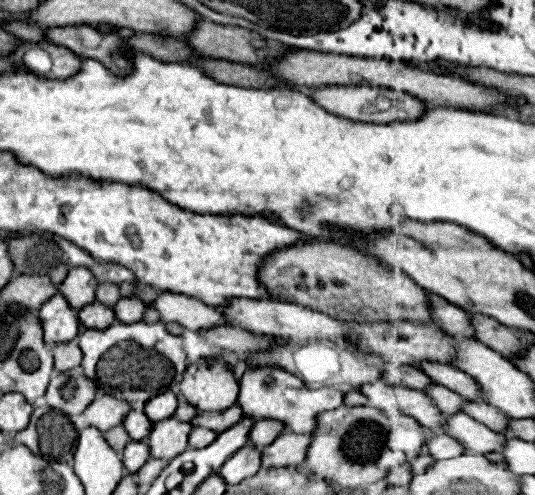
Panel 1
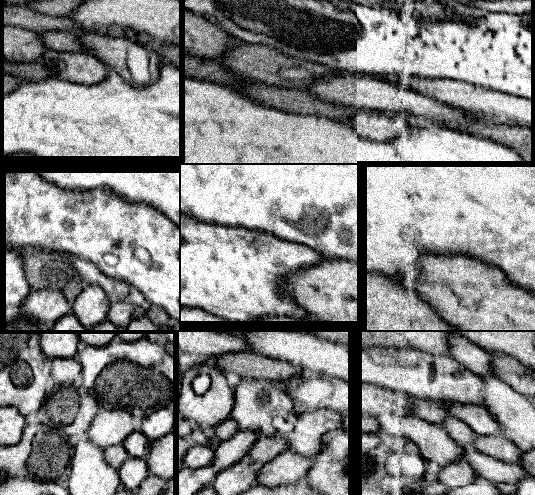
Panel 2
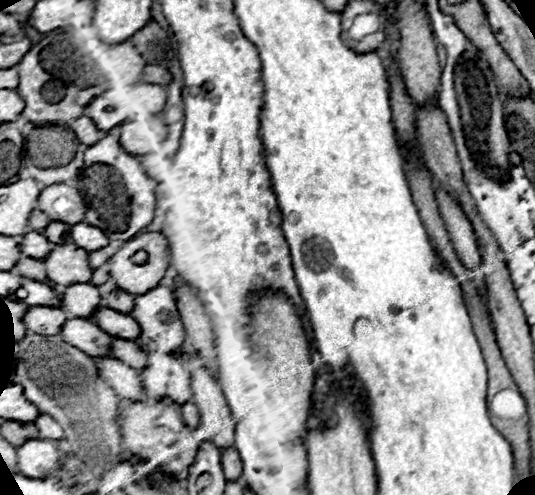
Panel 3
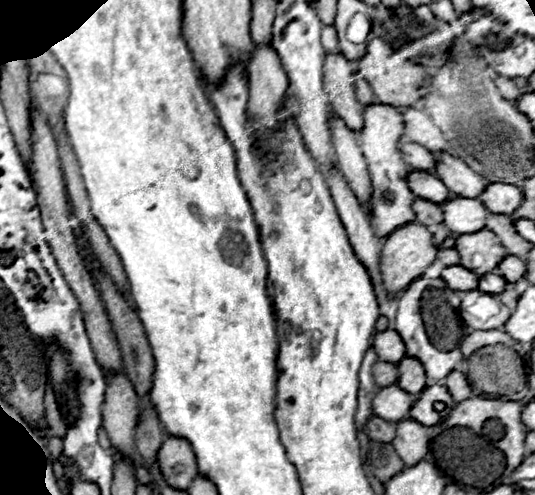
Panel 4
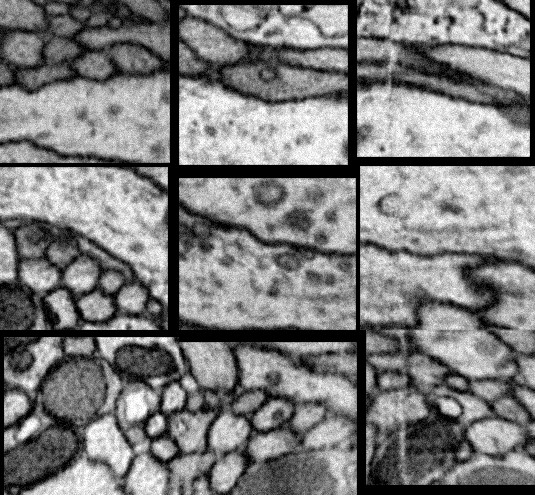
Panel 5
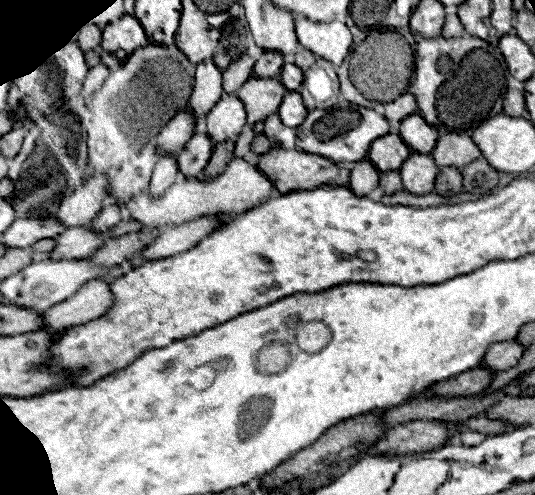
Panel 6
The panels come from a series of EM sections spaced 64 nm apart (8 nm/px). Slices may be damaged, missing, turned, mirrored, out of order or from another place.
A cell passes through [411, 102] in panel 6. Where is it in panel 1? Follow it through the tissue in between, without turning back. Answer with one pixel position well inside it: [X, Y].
[68, 357]

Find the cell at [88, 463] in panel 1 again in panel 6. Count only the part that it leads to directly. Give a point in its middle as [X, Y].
[330, 40]

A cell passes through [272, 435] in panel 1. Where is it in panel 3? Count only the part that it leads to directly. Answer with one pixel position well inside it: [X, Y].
[127, 351]

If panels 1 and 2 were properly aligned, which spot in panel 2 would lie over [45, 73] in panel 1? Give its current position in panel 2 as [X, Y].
[60, 77]

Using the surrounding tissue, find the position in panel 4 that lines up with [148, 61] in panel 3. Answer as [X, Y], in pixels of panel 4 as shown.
[394, 444]

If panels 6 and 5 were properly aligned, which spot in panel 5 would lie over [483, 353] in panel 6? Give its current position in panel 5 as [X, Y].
[122, 78]

